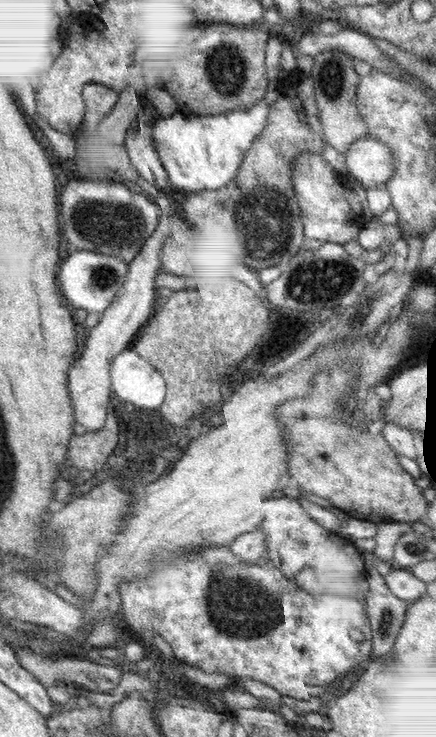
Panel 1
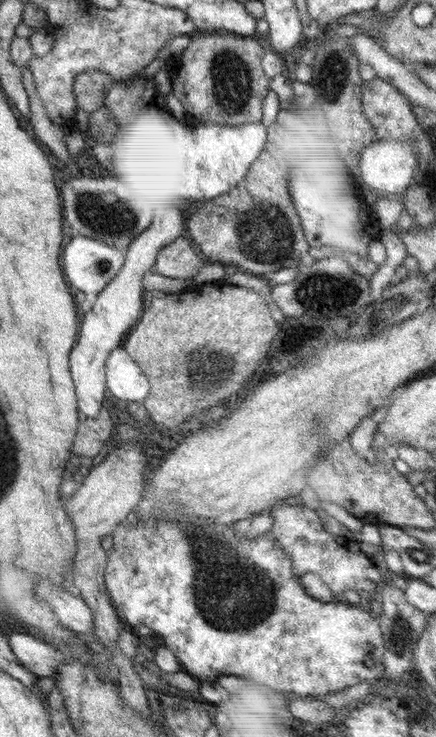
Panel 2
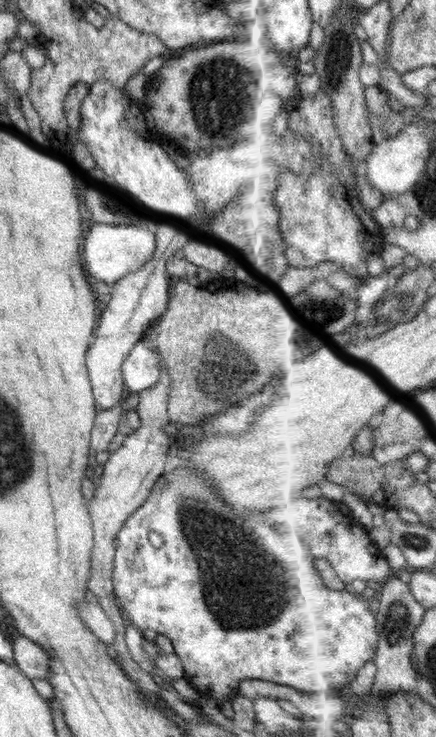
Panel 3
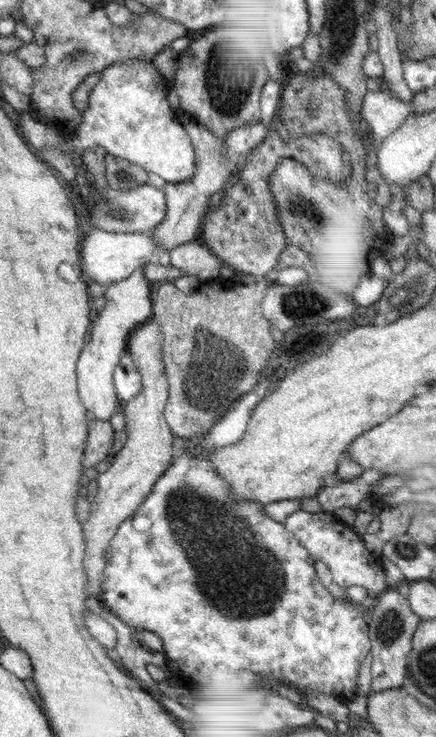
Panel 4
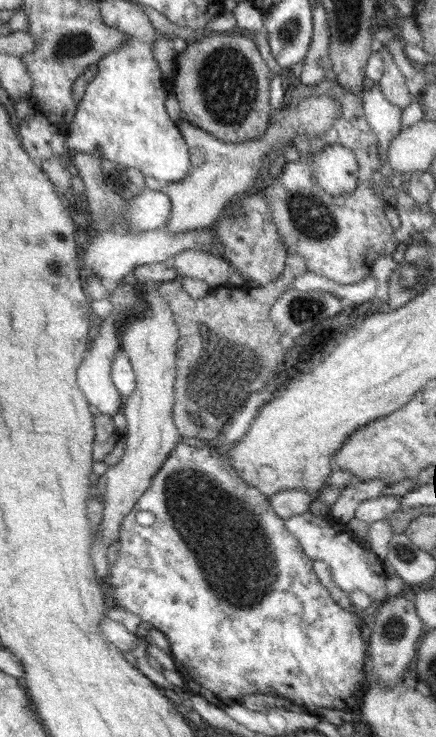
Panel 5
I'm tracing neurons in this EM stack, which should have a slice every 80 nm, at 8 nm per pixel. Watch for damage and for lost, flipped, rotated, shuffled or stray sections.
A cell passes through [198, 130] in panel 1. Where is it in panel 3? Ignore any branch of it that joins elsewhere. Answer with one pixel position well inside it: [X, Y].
[112, 127]

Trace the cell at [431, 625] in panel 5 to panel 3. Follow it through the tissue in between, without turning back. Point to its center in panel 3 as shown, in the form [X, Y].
[429, 587]

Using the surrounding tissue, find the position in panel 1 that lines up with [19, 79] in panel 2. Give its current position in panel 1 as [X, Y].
[28, 87]

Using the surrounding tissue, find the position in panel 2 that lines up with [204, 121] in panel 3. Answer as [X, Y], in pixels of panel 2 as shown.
[218, 105]

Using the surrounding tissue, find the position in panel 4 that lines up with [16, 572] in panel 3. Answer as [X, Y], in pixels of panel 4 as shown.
[3, 580]

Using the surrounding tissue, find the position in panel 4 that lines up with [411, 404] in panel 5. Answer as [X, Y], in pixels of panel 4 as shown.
[414, 408]

